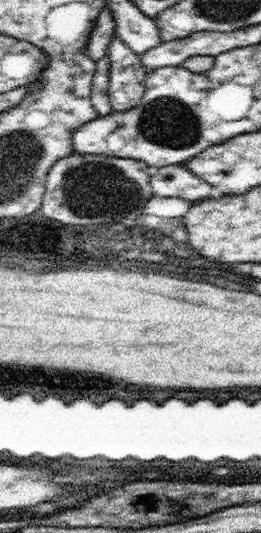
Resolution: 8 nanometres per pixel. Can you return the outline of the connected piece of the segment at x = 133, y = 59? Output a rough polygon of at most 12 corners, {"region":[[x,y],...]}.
{"region":[[117,36],[107,48],[113,111],[135,107],[146,92],[142,57]]}

